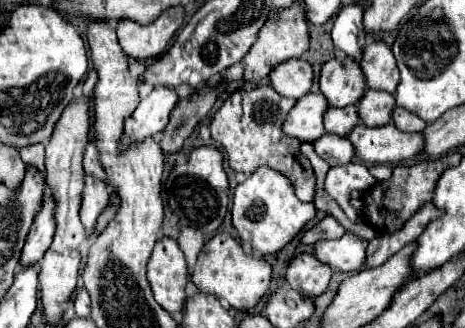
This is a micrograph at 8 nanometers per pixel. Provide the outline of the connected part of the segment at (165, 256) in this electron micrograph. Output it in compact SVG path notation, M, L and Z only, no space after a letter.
M163 236L157 240L147 266L147 280L155 300L167 312L181 312L185 302L187 262L173 238Z

